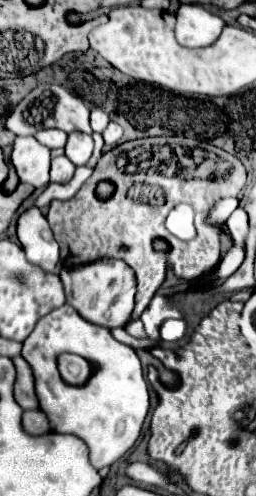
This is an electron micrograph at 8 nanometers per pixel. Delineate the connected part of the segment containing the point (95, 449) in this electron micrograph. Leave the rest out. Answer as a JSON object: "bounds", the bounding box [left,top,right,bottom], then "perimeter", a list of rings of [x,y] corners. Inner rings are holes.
{"bounds":[21,305,149,469],"perimeter":[[[61,305],[37,321],[37,327],[23,341],[21,357],[31,365],[31,371],[35,377],[35,393],[39,399],[39,409],[47,415],[51,431],[53,433],[69,433],[69,435],[83,439],[89,447],[89,461],[95,469],[113,465],[119,457],[123,457],[135,445],[135,441],[141,435],[141,427],[147,417],[147,411],[149,411],[149,391],[147,391],[147,383],[143,379],[143,369],[139,363],[139,357],[135,355],[135,351],[131,347],[113,339],[109,329],[89,323],[81,315],[77,315],[77,311],[73,311],[73,307]],[[61,353],[75,353],[89,361],[91,377],[87,379],[85,385],[73,387],[61,379],[61,375],[57,371],[57,357]]]}

